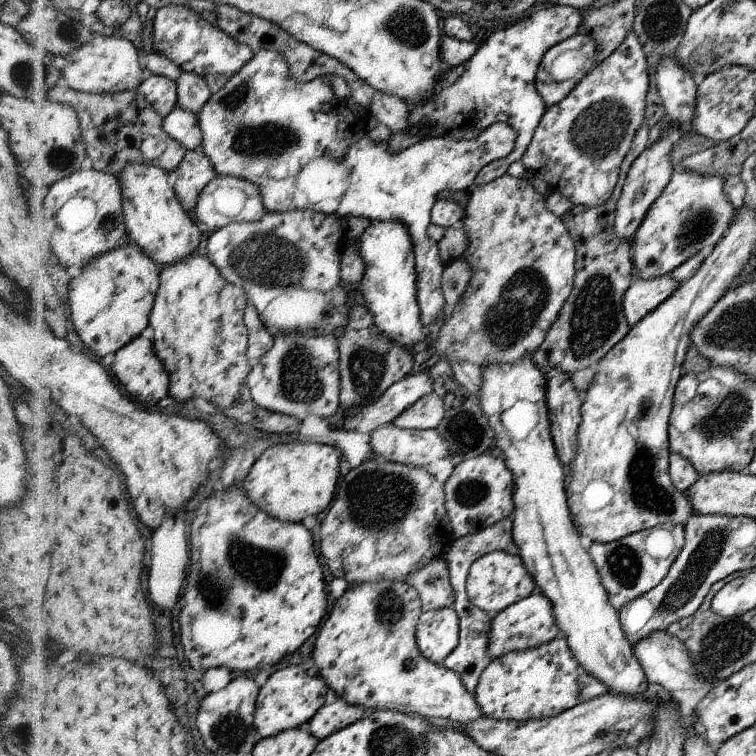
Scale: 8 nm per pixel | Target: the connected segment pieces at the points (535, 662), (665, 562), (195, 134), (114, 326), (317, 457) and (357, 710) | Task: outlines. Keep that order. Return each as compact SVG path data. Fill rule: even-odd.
M560 635L538 648L509 652L492 659L480 675L474 696L481 714L499 721L506 719L526 723L538 718L555 717L580 702L578 678L583 672L568 641Z
M666 524L652 527L646 532L633 533L624 539L609 543L588 545L589 555L600 573L601 580L608 590L610 604L618 611L628 606L634 599L653 590L672 570L677 556L685 546L684 525Z
M178 106L170 116L165 118L165 130L189 151L195 151L203 146L205 132L201 127L200 116L195 112Z
M130 242L102 255L82 270L82 276L71 284L72 328L78 328L84 345L100 358L106 358L141 337L144 330L136 328L151 324L156 296L161 290L163 266L140 245Z
M301 441L280 442L268 448L258 459L255 467L245 480L244 488L249 497L268 514L281 518L283 521L300 523L306 514L318 514L326 510L334 500L334 490L338 482L340 470L340 452L333 446L322 446L319 443L302 444Z
M343 698L320 708L316 715L306 724L309 733L319 741L335 732L349 727L362 718L365 709L358 705L351 705Z

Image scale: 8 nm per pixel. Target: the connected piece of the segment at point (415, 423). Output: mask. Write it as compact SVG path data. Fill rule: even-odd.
M432 392L402 411L393 423L403 429L432 430L444 420L444 412L446 412L444 401Z

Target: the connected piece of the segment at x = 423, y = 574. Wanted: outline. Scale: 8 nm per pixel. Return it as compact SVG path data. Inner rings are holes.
M438 558L430 561L407 577L406 582L421 593L422 608L426 612L453 606L454 589L449 581L446 560Z

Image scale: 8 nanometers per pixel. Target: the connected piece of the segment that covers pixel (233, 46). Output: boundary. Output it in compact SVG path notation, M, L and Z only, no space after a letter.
M168 5L158 10L153 22L153 50L169 57L184 71L198 73L203 77L221 74L229 76L240 72L256 54L254 49L242 41L237 41L224 29L202 18L197 10L184 5Z

